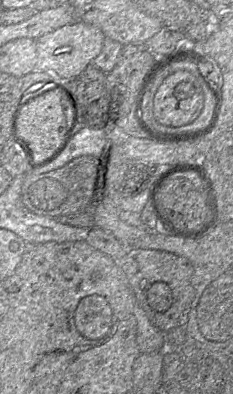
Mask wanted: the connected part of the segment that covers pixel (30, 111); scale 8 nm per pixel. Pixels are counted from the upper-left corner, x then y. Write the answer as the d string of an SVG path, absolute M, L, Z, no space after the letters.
M53 89L29 100L20 111L17 135L27 141L36 162L48 157L62 139L65 100L61 90Z

